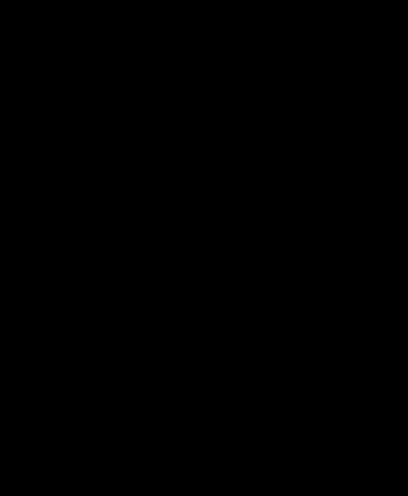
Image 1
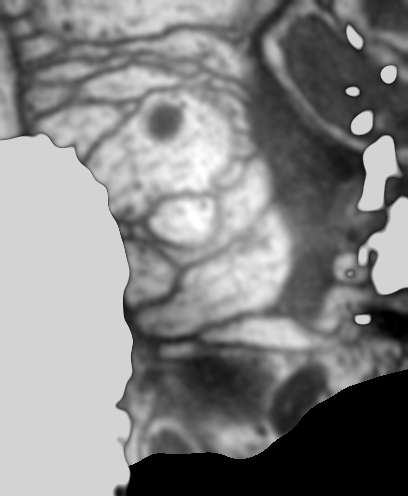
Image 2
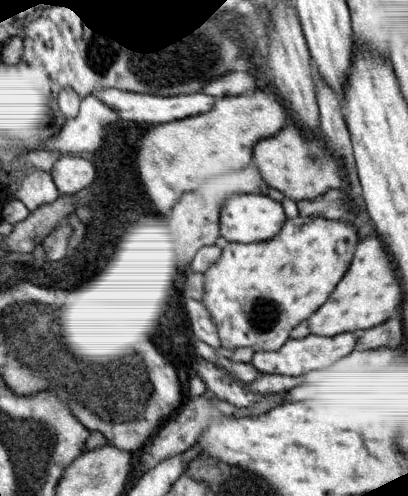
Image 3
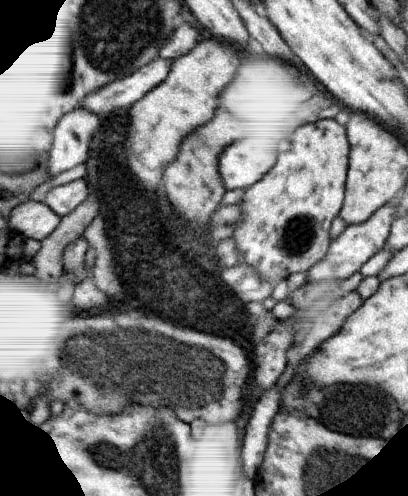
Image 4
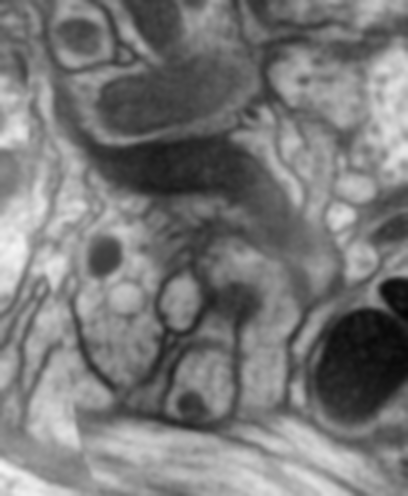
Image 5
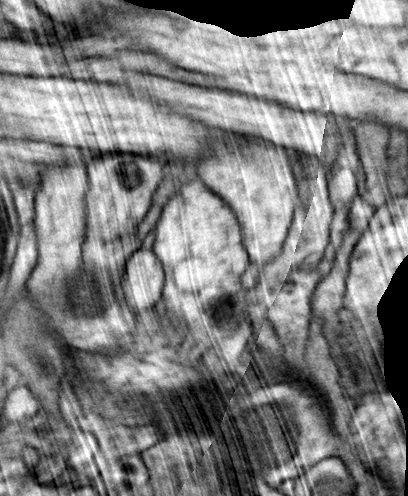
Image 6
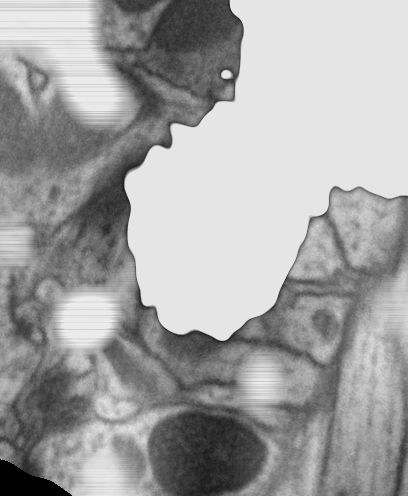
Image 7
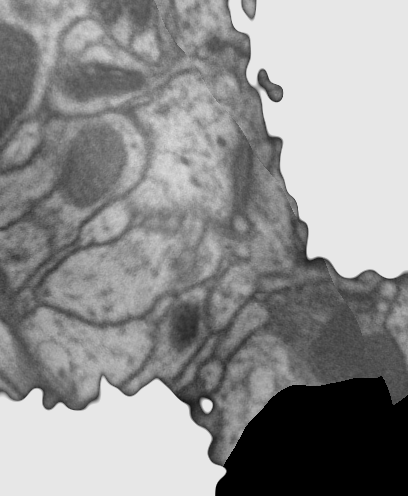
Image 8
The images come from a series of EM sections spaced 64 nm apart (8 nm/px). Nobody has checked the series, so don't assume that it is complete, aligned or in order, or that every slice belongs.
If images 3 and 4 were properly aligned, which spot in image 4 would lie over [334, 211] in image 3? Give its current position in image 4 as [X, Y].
[312, 118]

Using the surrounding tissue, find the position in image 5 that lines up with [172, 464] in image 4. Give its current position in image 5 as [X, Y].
[138, 12]

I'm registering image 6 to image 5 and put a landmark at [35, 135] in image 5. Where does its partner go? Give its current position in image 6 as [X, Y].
[346, 378]

